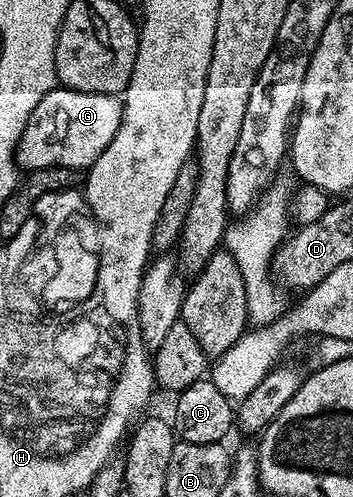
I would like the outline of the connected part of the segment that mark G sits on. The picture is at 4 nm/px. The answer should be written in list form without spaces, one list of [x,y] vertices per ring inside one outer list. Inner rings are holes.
[[[57,86],[34,106],[34,114],[26,122],[16,143],[16,163],[21,169],[74,168],[87,170],[110,146],[122,122],[124,104],[111,92],[75,92],[73,88]]]

